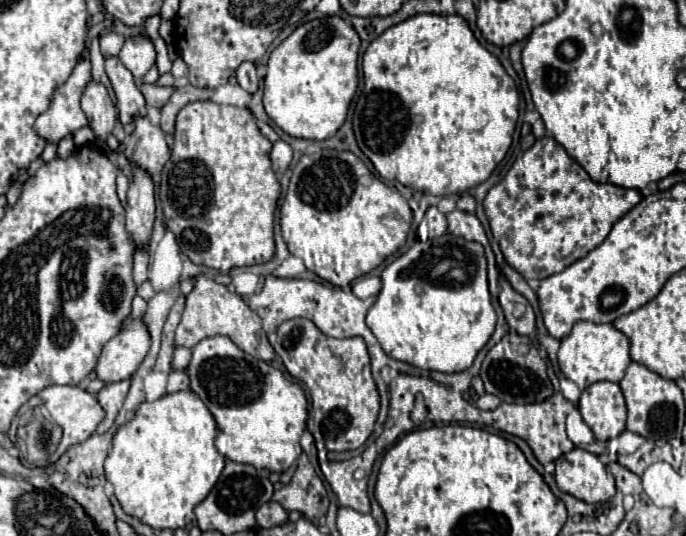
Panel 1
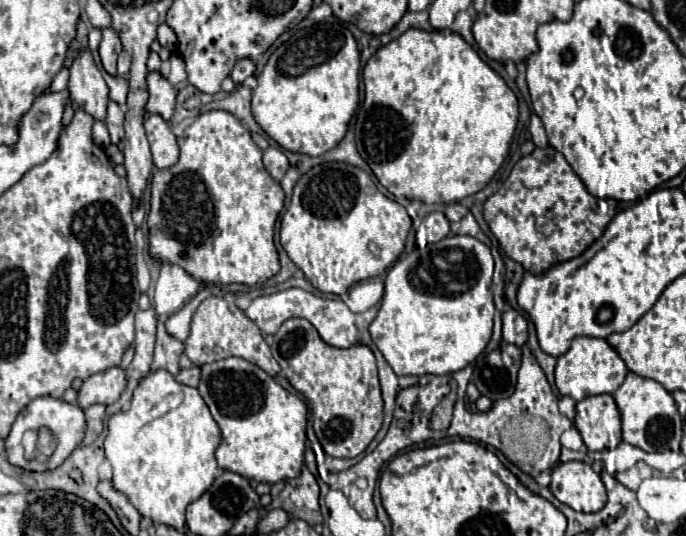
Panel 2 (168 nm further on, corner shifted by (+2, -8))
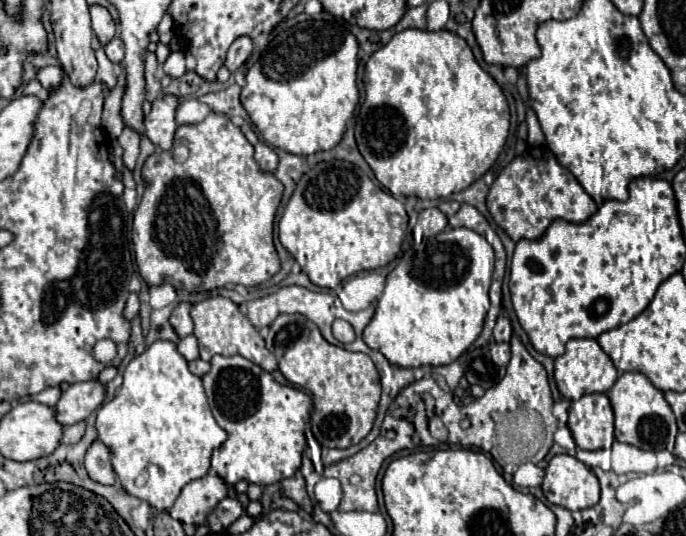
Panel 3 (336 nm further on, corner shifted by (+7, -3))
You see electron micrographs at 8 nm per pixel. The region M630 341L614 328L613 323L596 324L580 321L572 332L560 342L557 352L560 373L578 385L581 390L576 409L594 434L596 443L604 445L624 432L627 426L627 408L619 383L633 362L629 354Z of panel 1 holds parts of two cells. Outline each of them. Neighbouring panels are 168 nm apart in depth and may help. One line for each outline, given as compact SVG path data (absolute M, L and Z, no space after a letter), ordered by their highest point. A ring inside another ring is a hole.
M580 321L574 324L572 332L560 342L557 352L560 373L578 385L581 391L594 382L609 381L620 383L626 370L633 362L629 354L630 341L627 336L614 328L613 323L596 324Z
M594 382L581 391L576 409L598 444L604 445L626 429L627 408L619 383Z

